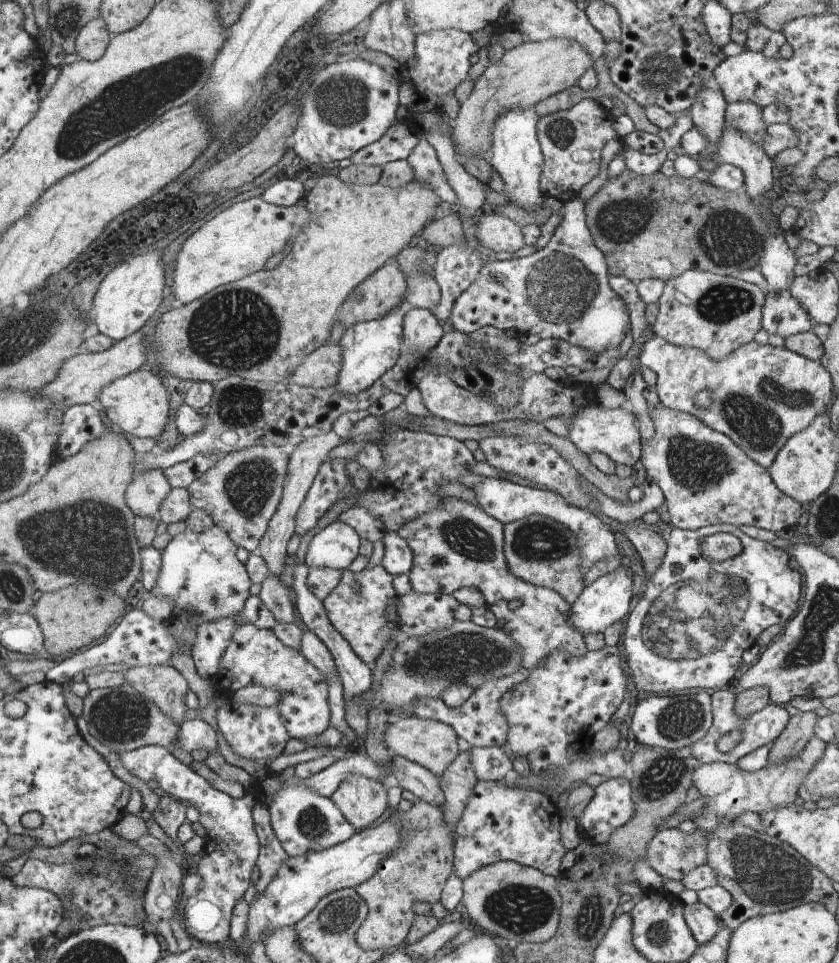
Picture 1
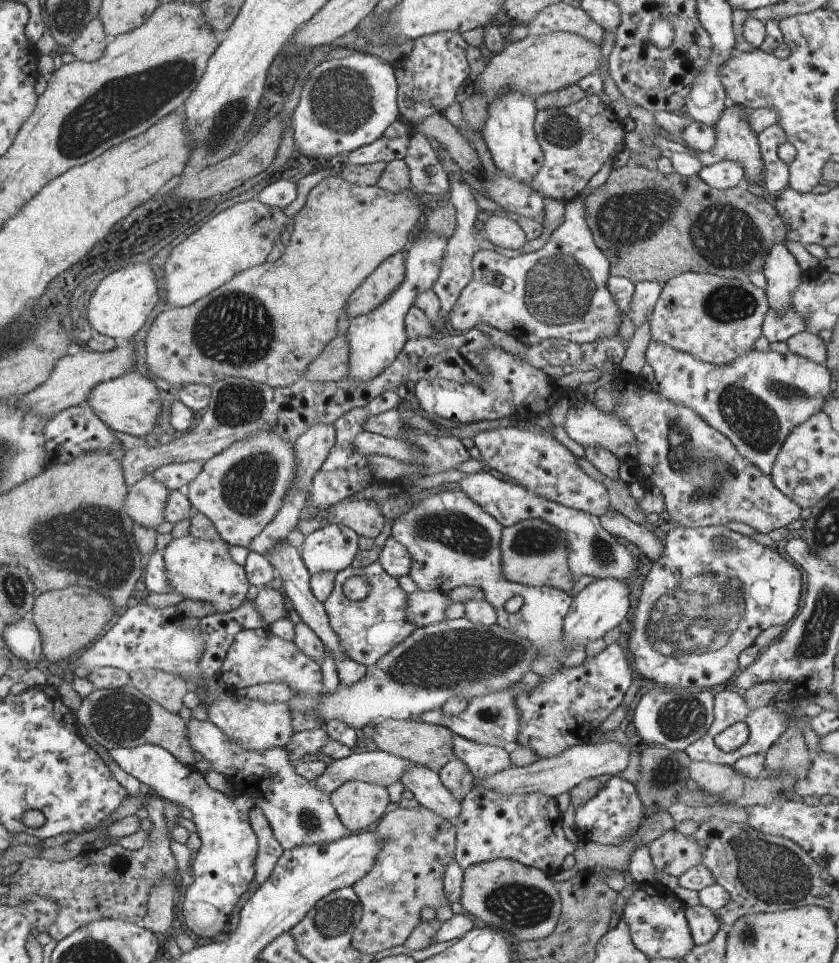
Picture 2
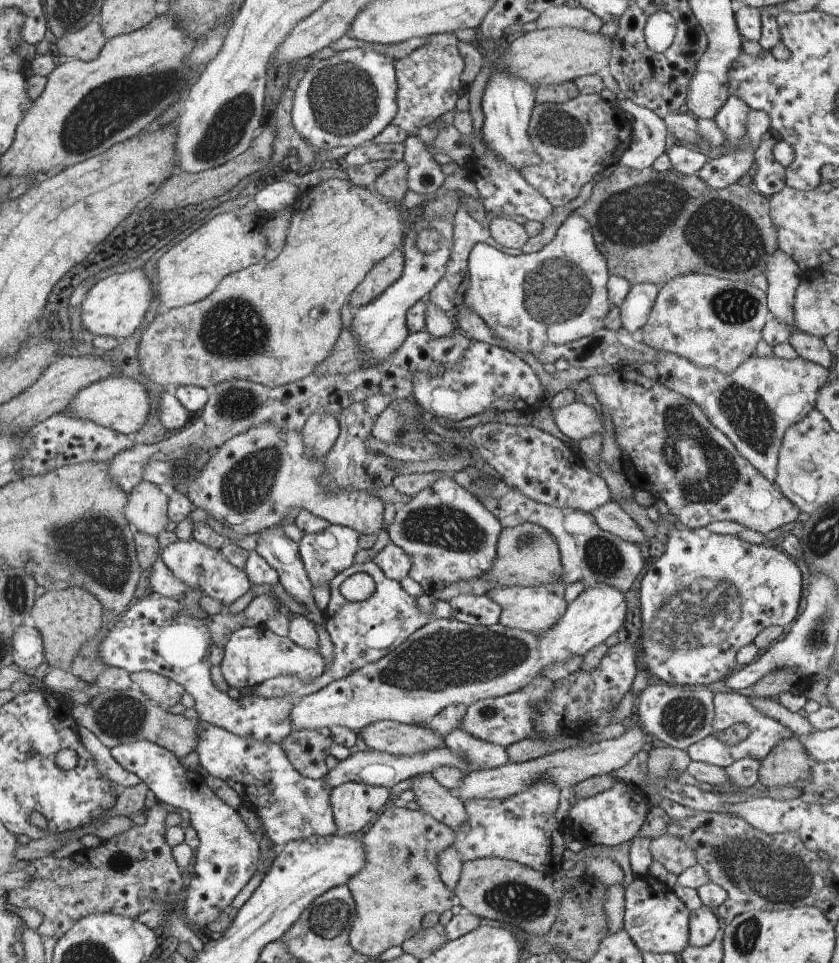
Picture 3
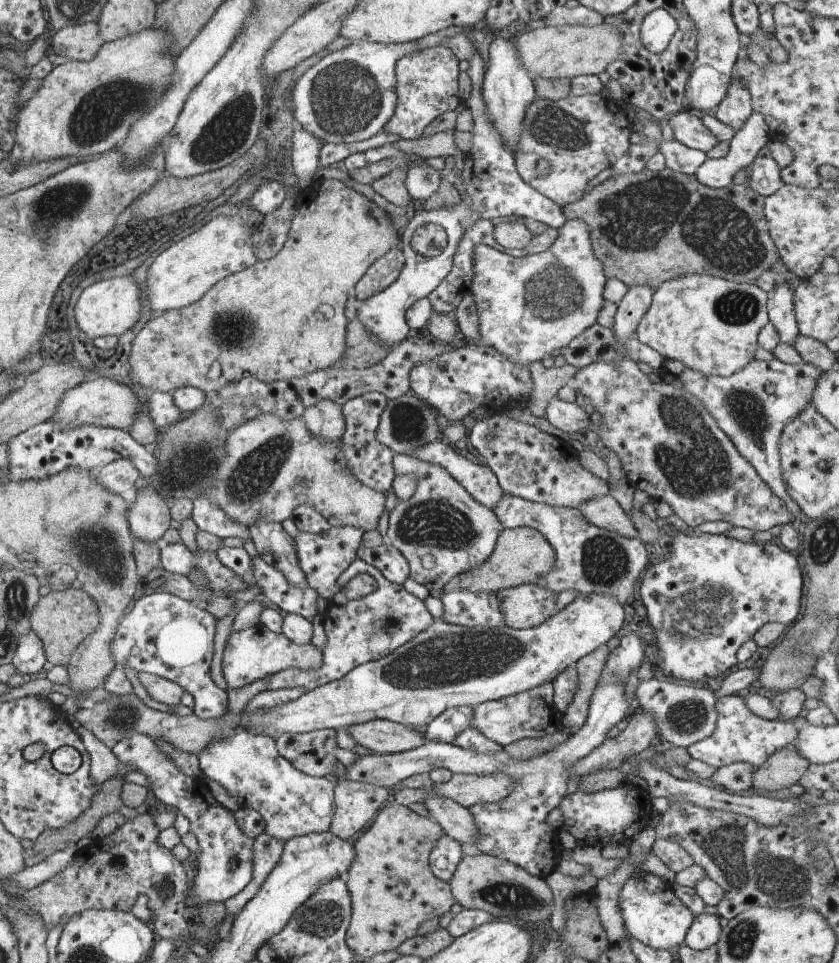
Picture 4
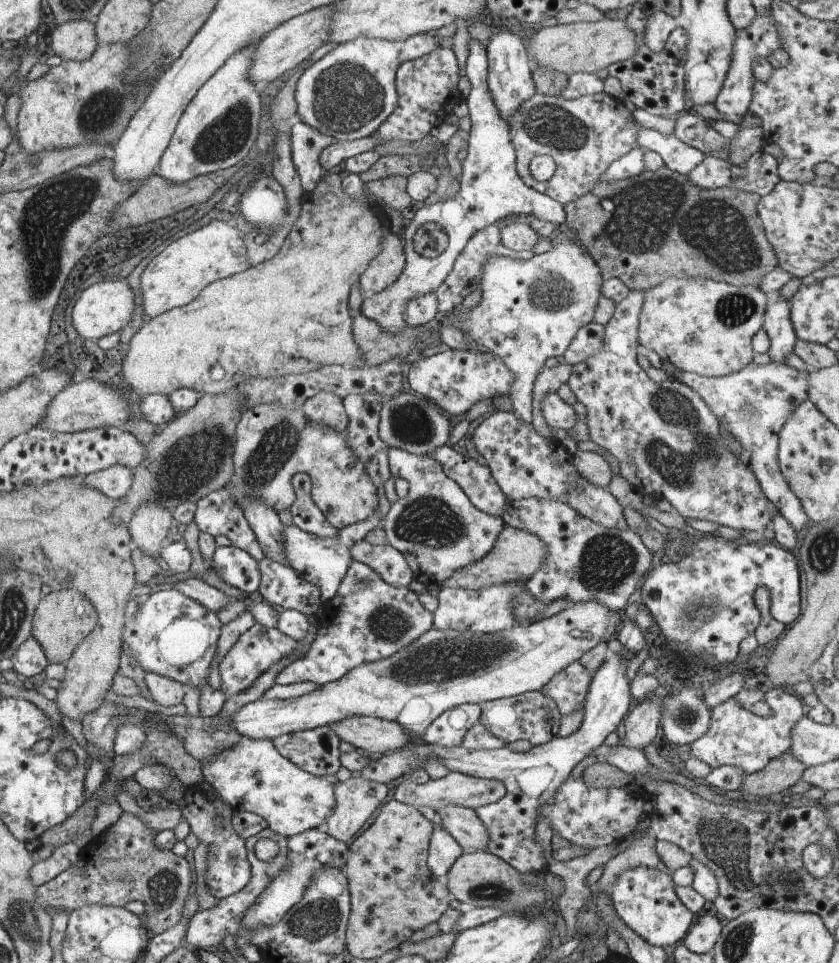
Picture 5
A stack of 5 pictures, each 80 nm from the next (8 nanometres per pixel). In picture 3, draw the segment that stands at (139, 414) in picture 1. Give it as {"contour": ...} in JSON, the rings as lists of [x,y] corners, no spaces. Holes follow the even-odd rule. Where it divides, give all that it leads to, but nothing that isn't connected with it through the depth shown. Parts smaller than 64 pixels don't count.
{"contour":[[[116,375],[83,388],[69,406],[72,415],[94,421],[125,435],[136,434],[145,424],[150,410],[150,396],[146,384],[127,375]]]}

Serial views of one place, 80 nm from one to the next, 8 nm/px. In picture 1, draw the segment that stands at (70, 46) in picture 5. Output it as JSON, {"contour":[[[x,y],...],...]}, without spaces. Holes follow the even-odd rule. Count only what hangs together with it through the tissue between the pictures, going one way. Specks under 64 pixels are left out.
{"contour":[[[102,17],[90,21],[79,33],[75,41],[75,53],[87,61],[98,61],[103,57],[111,42],[112,34]]]}

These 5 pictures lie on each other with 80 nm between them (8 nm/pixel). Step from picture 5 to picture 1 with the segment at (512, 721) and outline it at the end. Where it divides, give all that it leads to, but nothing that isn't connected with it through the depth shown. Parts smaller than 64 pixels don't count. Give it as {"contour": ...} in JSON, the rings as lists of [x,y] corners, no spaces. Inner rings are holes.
{"contour":[[[520,667],[512,674],[482,681],[482,684],[477,686],[459,707],[450,708],[441,698],[431,699],[426,697],[411,708],[411,714],[421,719],[434,719],[453,726],[459,738],[464,739],[470,746],[502,747],[505,743],[509,724],[500,708],[501,696],[510,687],[520,684],[528,676],[528,673],[524,667]]]}

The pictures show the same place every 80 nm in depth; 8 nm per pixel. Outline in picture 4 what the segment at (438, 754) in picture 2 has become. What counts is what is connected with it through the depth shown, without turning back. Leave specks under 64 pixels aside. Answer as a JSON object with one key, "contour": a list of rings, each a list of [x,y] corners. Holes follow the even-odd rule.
{"contour":[[[374,719],[352,725],[347,731],[357,744],[378,754],[401,753],[428,742],[423,731],[388,719]]]}

